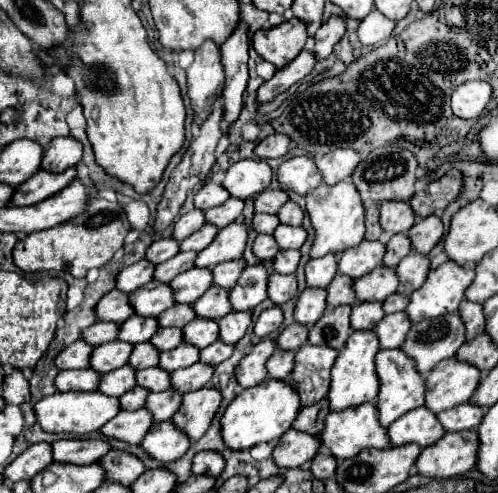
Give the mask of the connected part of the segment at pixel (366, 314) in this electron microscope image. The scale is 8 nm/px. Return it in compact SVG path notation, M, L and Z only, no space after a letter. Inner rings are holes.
M374 301L356 303L352 307L350 325L352 325L352 329L374 329L382 321L384 315L386 313L382 309L382 303L374 303Z

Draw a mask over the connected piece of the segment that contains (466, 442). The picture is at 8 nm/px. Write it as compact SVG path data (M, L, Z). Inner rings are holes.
M476 431L446 433L436 445L424 447L416 467L428 477L456 477L478 463L480 439Z

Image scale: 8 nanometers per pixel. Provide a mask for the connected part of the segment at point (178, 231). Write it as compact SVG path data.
M192 209L190 213L182 215L182 217L174 223L172 237L178 237L178 241L182 241L182 239L186 239L188 235L192 235L194 231L198 231L202 225L204 225L204 211Z

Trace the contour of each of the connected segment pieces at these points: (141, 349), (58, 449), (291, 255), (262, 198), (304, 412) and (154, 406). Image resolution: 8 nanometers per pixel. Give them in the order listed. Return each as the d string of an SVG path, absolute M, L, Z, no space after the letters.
M144 341L140 345L134 345L132 357L130 357L130 365L134 369L146 369L146 367L156 367L160 361L160 351L150 343Z
M60 439L52 443L54 461L90 465L104 457L112 447L104 439Z
M288 249L288 251L278 251L278 255L274 257L274 269L278 273L294 273L298 269L300 263L300 251L296 249Z
M266 189L264 193L260 193L254 201L254 209L258 213L276 213L284 203L288 201L288 193L282 189Z
M324 397L322 401L310 407L302 407L294 427L300 431L308 431L310 435L318 435L324 429L324 419L328 413L330 413L330 403L328 403L328 397Z
M168 389L168 391L160 391L160 393L150 393L146 407L152 411L154 421L168 421L174 417L174 413L180 409L182 405L182 393Z

